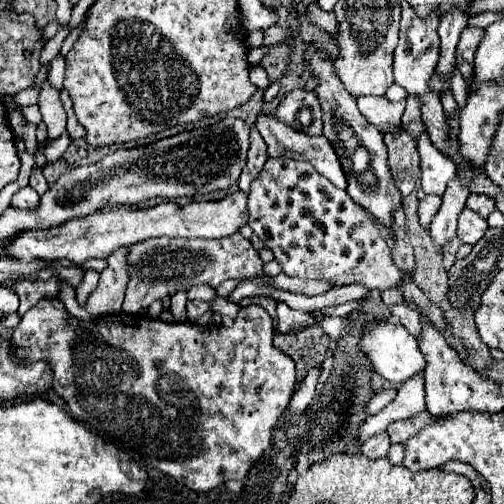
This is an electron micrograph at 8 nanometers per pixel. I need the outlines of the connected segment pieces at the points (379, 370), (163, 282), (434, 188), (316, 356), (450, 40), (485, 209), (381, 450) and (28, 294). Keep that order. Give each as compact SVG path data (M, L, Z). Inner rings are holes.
M387 319L387 321L371 321L363 325L359 347L371 361L375 373L395 385L401 385L405 379L425 369L425 359L417 347L417 339L413 339L413 335L409 335L409 331L401 323L393 323Z
M239 233L235 235L227 235L221 239L169 239L169 237L155 237L155 239L147 239L141 243L131 245L131 253L129 253L129 285L127 285L127 293L125 293L125 313L139 313L141 307L149 307L155 299L163 299L165 295L173 295L175 291L181 289L189 289L191 285L211 285L217 287L227 279L249 279L249 277L257 277L263 275L263 261L257 253L257 249L253 249L253 245Z
M427 132L417 140L417 149L421 164L421 187L425 193L443 195L449 179L453 179L457 167L451 159L445 159L441 151L437 151L429 139Z
M303 329L299 333L287 335L277 333L273 343L295 361L299 381L311 367L323 363L323 357L329 349L329 337L321 329Z
M457 7L453 11L447 11L445 15L441 15L441 23L439 23L439 37L441 37L441 53L439 53L439 63L437 63L437 71L445 77L447 87L449 89L449 77L451 77L451 69L455 65L455 47L459 41L461 31L467 27L467 13L465 11L457 11Z
M471 193L469 199L467 199L467 209L479 213L483 219L487 219L493 211L495 211L495 203L493 199L489 199L487 195L477 195L477 193Z
M383 431L383 433L373 435L367 443L363 443L361 445L361 453L371 457L371 459L379 459L379 457L385 457L389 453L389 447L391 447L389 435Z
M21 279L21 281L13 281L9 285L9 289L13 289L19 299L21 299L21 305L17 309L19 315L25 315L33 305L37 305L43 295L51 295L51 297L57 297L57 291L59 291L59 279L49 279L49 281L29 281L29 279Z

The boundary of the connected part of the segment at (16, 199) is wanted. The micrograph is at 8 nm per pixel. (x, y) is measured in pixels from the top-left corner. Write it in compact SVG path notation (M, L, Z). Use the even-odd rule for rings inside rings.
M29 185L23 187L23 189L19 189L13 195L13 199L11 199L11 205L17 207L17 209L31 209L37 203L39 203L39 193L33 187L29 187Z

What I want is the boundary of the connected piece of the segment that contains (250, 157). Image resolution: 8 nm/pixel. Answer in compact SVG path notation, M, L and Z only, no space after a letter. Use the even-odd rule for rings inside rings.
M251 125L251 147L247 151L247 165L239 177L239 189L249 193L249 185L255 179L255 175L261 171L263 163L267 161L267 147L265 141L259 137L259 131L255 125Z

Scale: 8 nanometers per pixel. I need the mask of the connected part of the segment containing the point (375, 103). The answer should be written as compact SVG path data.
M361 96L357 99L357 105L367 121L373 123L381 133L393 133L401 125L405 101L393 103L385 97Z

